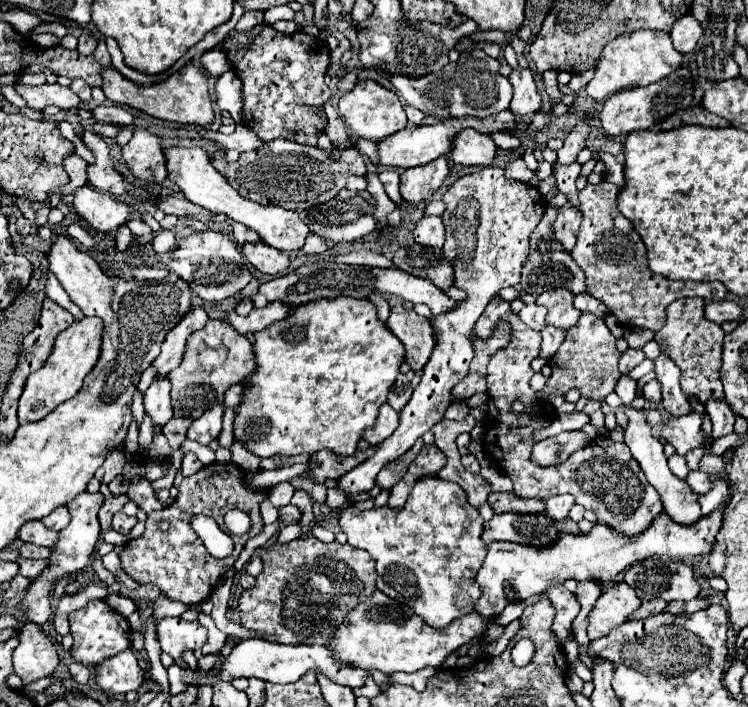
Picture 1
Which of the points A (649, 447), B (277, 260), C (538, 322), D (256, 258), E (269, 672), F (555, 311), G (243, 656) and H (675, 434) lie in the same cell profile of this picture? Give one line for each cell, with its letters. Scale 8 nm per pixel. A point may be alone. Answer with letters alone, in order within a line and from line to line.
A
B D
C
E G
F
H

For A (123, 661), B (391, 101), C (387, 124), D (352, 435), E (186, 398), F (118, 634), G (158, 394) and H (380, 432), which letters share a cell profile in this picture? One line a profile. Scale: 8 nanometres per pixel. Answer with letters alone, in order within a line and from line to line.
A
B C
D
E
F
G
H

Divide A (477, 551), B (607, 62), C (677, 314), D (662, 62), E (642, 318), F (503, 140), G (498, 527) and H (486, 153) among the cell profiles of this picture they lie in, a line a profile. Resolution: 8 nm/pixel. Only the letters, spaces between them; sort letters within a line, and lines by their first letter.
A
B D
C
E
F
G
H

